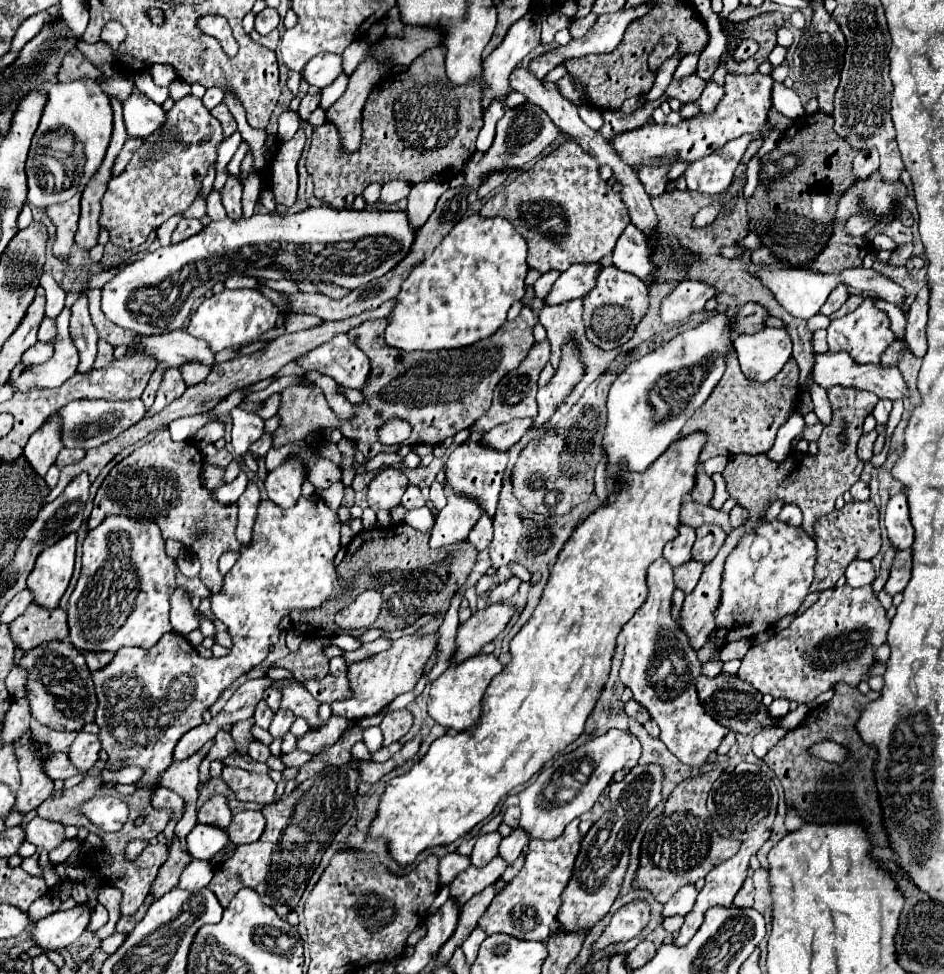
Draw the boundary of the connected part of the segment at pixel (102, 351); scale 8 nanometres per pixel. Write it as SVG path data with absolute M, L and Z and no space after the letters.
M100 339L98 341L98 355L96 355L96 361L94 361L94 369L106 367L112 359L114 359L114 347L106 339Z

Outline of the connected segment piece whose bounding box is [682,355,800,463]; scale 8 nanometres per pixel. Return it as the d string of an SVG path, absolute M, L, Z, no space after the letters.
M730 355L722 381L712 391L710 399L706 399L706 403L686 421L682 435L690 435L692 431L708 433L708 443L700 453L702 463L714 455L732 457L738 453L766 453L774 445L778 427L796 407L798 393L798 363L794 363L794 359L790 359L774 379L754 383L742 375L736 355Z

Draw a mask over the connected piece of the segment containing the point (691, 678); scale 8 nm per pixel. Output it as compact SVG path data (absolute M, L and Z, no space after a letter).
M656 559L648 567L648 599L646 603L634 613L634 617L622 627L622 635L626 637L626 651L620 667L620 681L632 689L634 699L642 703L652 719L660 727L660 739L666 743L666 747L682 761L682 763L708 763L710 753L714 753L724 739L724 735L730 731L716 723L700 705L698 693L696 693L696 679L702 675L702 663L690 647L688 635L682 631L682 625L672 617L672 593L674 593L674 581L672 581L672 567L664 559Z

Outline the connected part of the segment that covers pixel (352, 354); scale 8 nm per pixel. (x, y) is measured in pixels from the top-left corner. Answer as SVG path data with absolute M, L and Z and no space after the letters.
M336 335L328 343L312 349L310 353L296 359L306 371L320 371L336 379L344 387L362 389L370 371L368 357L348 341L348 337Z

